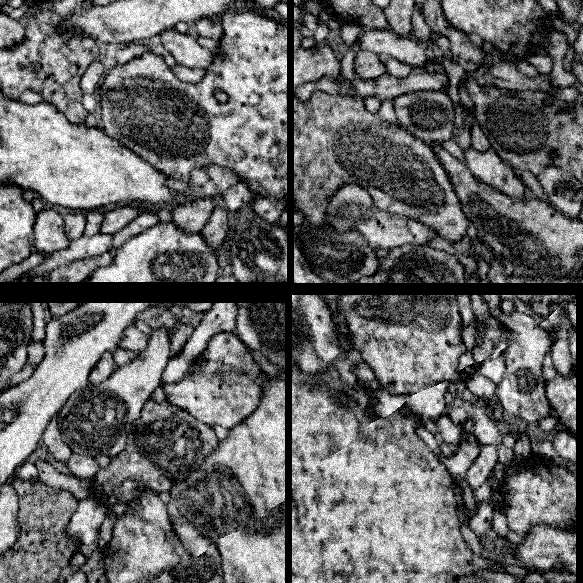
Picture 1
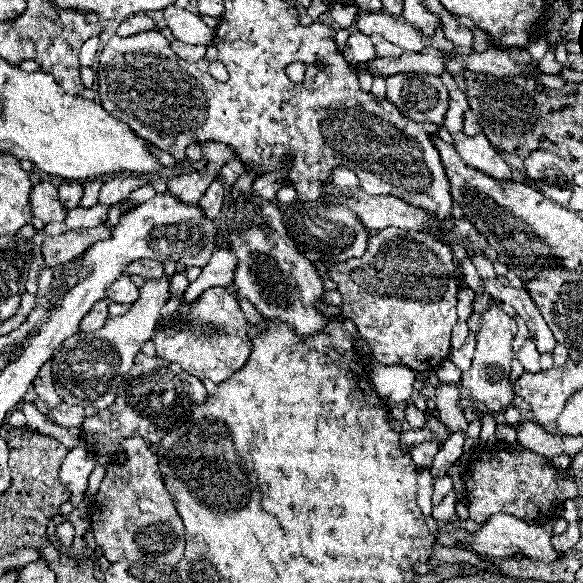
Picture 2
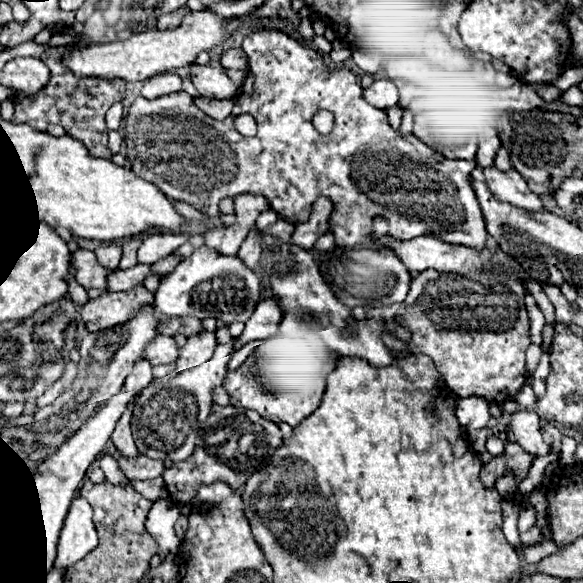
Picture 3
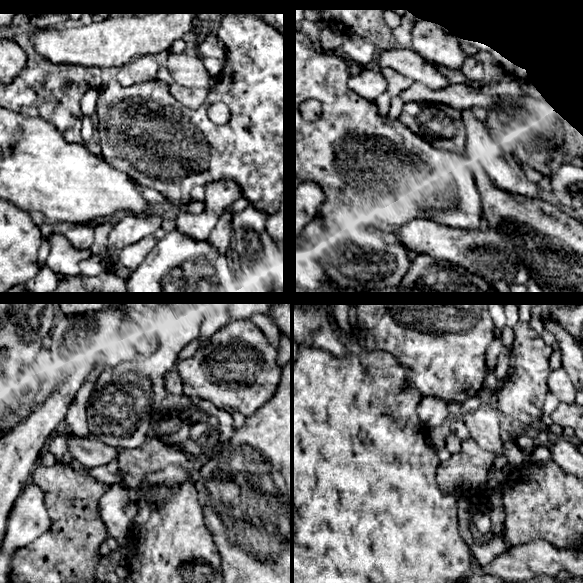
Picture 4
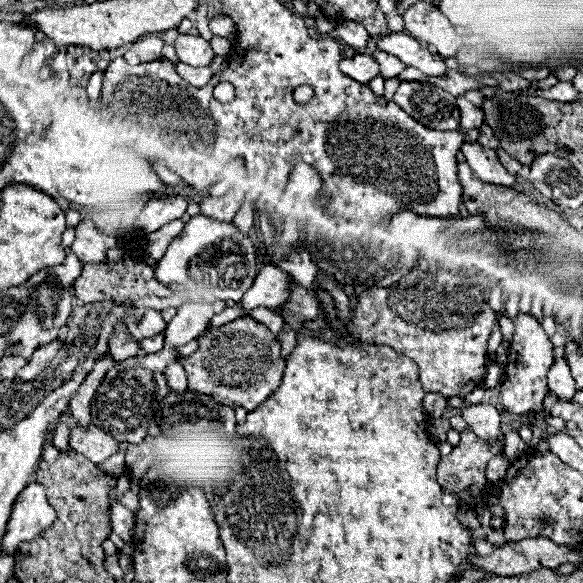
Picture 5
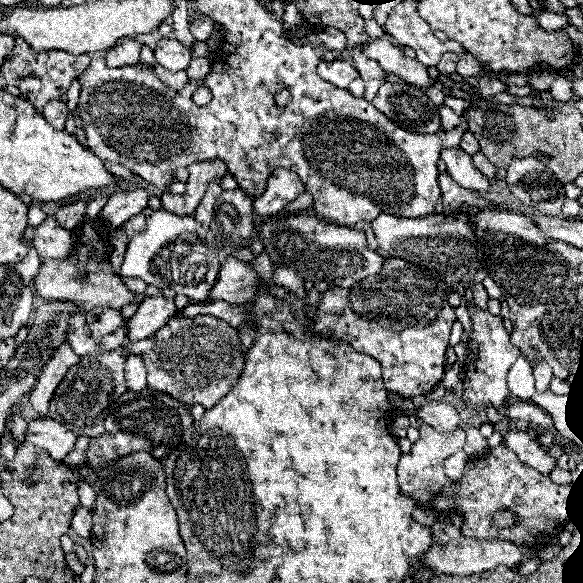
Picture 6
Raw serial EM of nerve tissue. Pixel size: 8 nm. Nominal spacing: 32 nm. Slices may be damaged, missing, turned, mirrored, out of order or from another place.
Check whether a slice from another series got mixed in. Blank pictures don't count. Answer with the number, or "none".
none

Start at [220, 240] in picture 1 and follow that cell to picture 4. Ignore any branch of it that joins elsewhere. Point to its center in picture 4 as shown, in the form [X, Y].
[221, 237]

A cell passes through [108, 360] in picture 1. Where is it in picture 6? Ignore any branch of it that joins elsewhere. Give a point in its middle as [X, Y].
[80, 339]

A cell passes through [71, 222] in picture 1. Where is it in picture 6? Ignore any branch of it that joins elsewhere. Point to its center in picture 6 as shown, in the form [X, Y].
[70, 218]

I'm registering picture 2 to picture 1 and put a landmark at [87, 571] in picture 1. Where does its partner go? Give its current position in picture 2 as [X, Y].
[73, 521]

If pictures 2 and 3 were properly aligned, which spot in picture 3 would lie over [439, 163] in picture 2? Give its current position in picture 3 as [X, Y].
[472, 200]

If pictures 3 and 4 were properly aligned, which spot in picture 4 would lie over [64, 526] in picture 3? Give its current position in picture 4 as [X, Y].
[15, 509]

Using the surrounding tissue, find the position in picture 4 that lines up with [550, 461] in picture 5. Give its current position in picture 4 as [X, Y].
[549, 468]

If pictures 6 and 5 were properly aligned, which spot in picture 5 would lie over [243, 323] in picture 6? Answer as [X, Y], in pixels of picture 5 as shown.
[283, 325]

